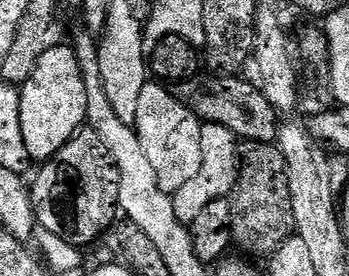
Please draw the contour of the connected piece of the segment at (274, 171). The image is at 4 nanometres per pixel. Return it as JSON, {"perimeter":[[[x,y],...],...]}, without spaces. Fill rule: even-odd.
{"perimeter":[[[252,142],[243,149],[240,173],[232,195],[232,239],[248,258],[270,258],[294,235],[294,206],[290,202],[290,186],[286,162],[279,147],[272,142]]]}

